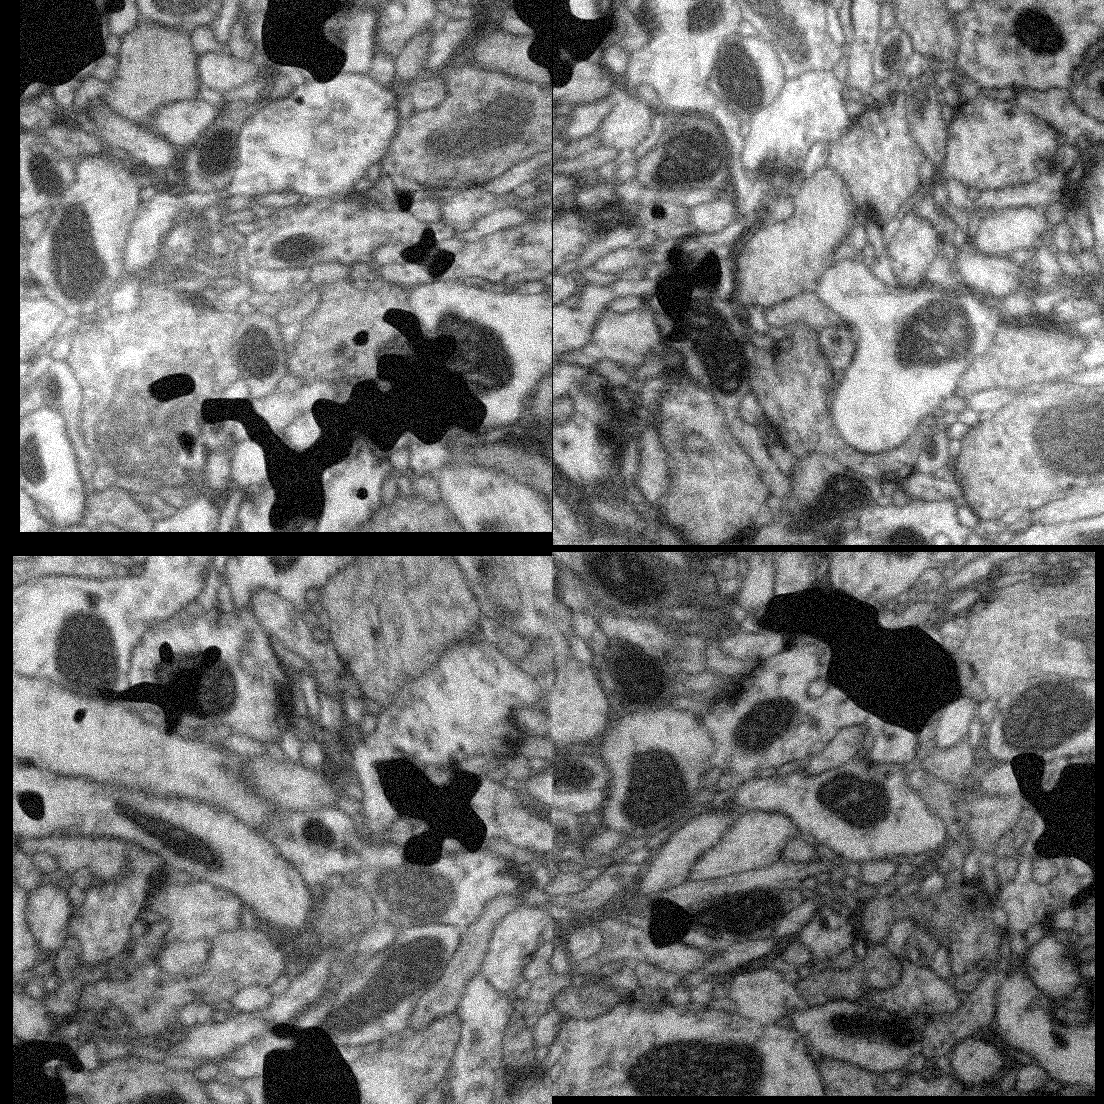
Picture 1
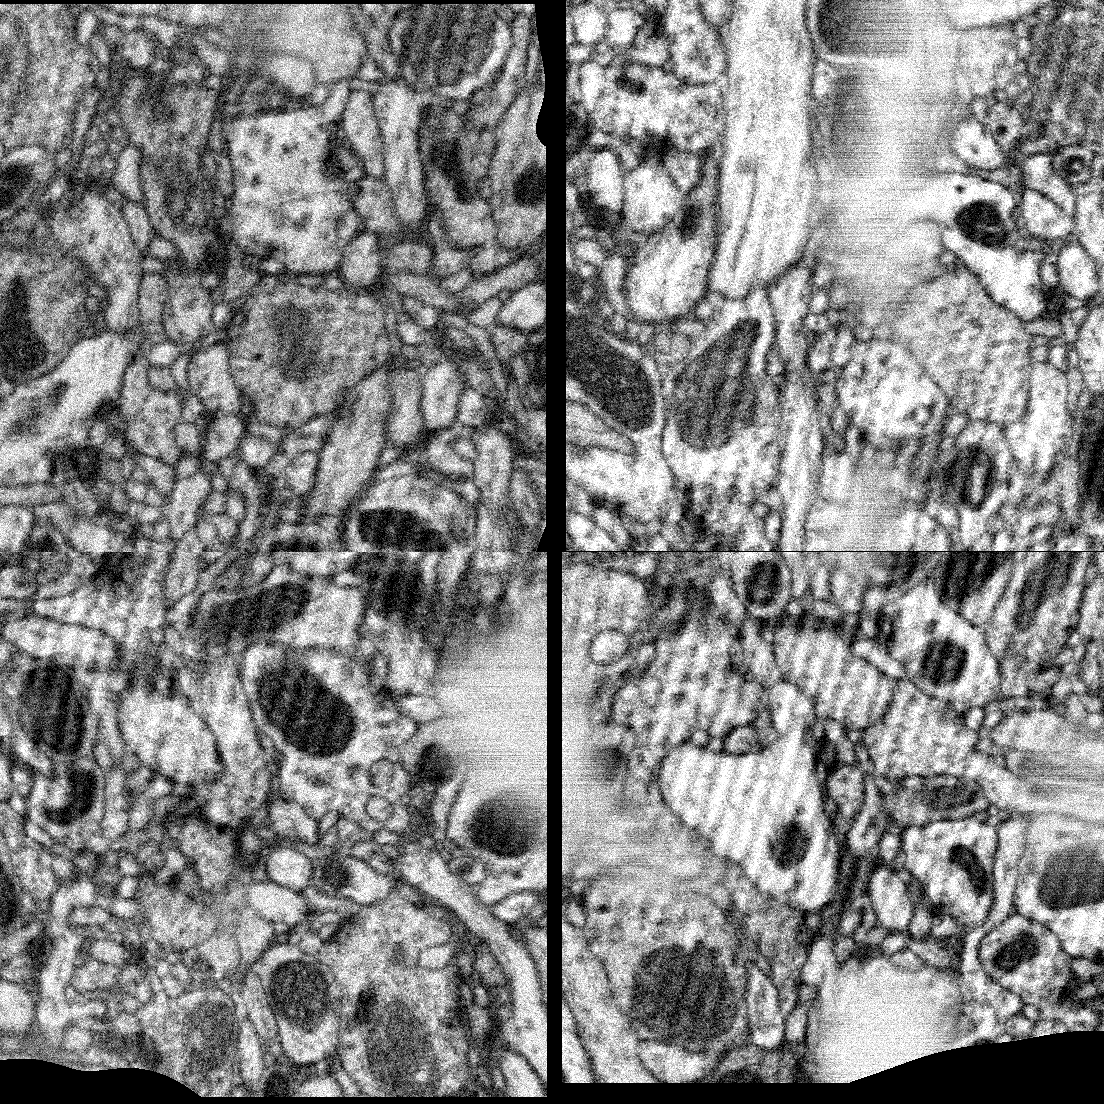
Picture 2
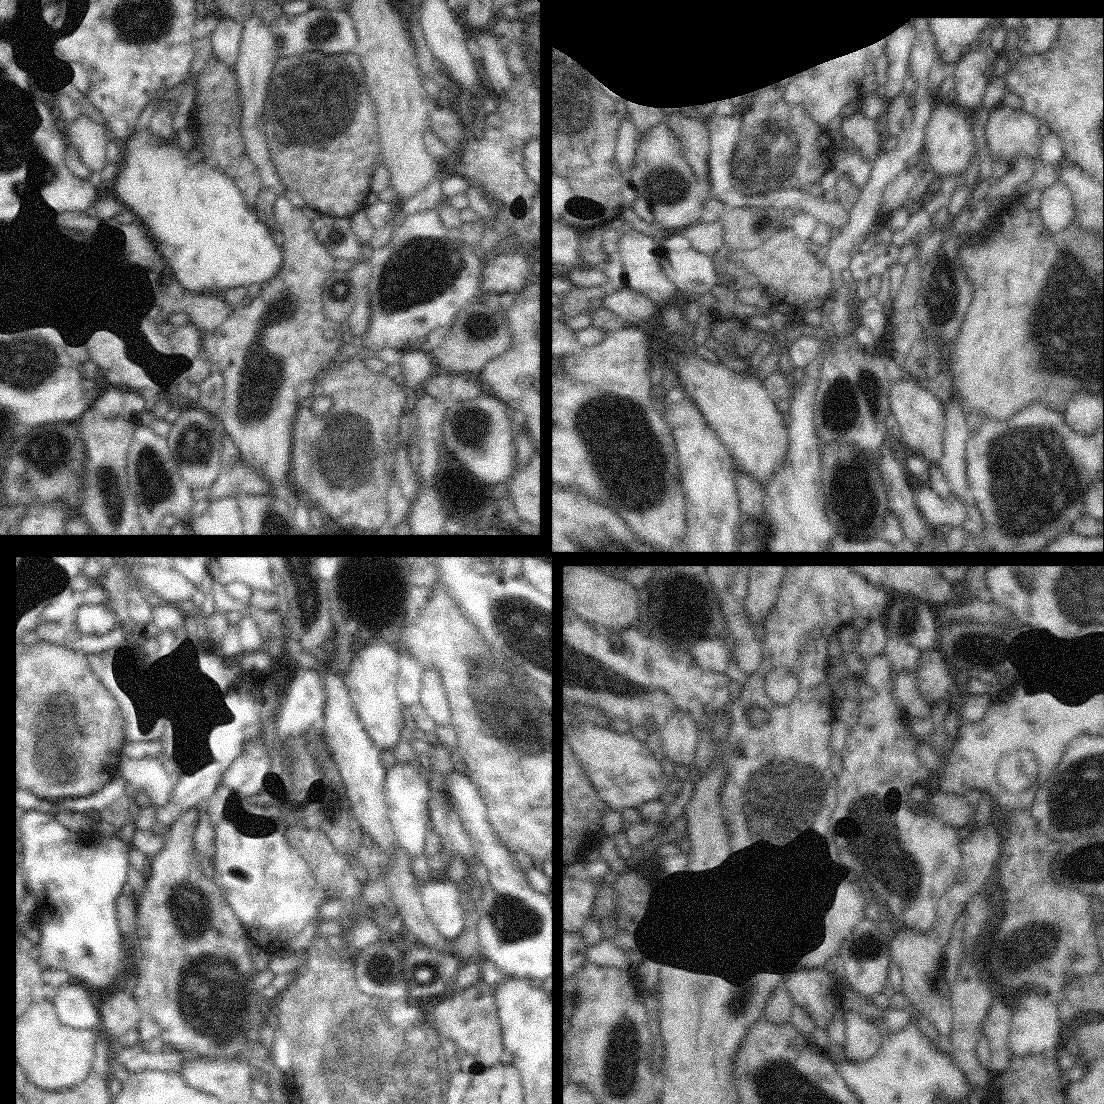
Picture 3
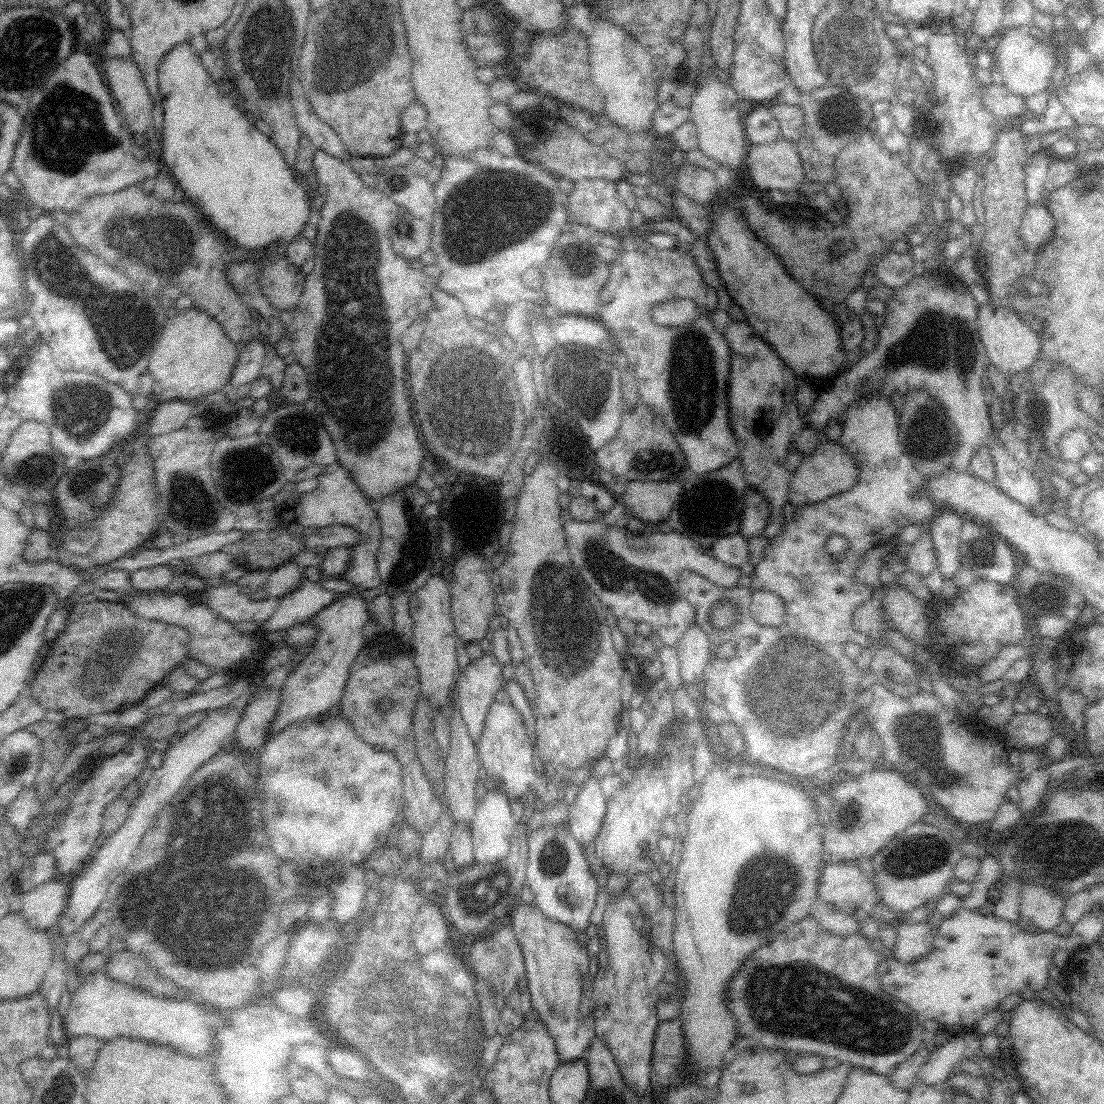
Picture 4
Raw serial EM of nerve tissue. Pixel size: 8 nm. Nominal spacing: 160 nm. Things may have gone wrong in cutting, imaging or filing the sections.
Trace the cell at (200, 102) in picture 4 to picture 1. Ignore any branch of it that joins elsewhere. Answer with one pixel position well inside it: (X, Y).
(909, 346)

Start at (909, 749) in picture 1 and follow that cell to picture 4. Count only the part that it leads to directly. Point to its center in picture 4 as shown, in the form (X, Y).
(715, 111)

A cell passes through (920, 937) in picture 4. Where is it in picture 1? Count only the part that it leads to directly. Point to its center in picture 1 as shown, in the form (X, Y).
(187, 959)

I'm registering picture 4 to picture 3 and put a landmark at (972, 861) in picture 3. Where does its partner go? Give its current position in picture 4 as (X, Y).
(1038, 769)

